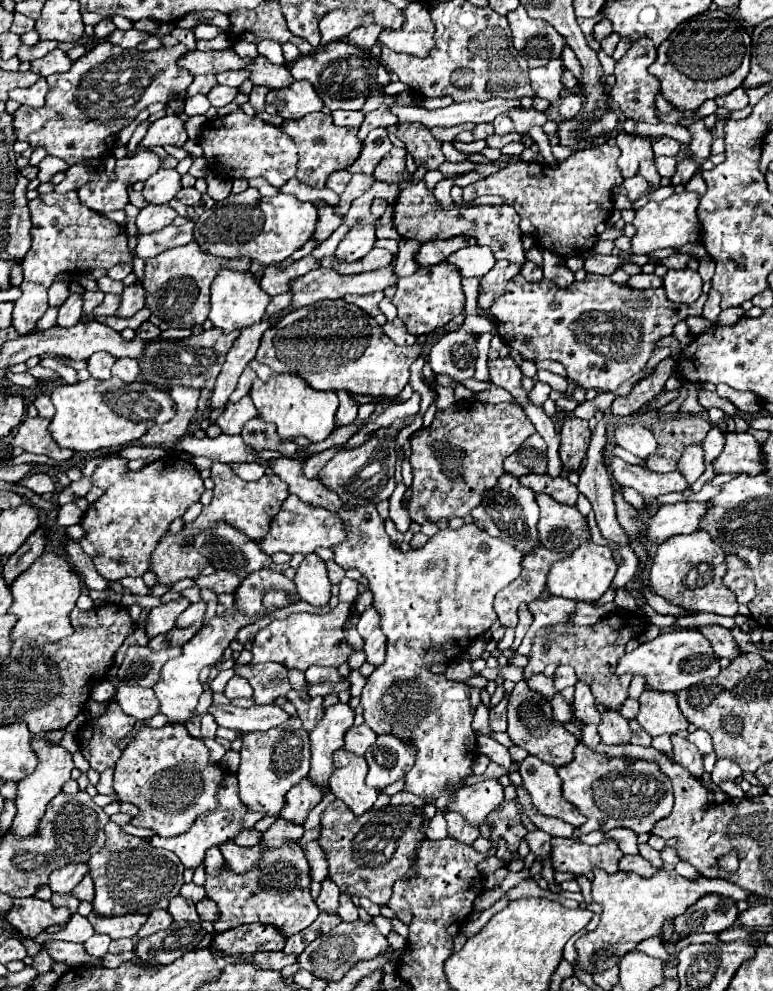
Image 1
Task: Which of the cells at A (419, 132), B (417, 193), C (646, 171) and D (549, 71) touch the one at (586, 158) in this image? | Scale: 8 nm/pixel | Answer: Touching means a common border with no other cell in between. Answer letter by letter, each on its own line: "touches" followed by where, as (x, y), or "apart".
A: apart
B: touches (513, 208)
C: apart
D: apart

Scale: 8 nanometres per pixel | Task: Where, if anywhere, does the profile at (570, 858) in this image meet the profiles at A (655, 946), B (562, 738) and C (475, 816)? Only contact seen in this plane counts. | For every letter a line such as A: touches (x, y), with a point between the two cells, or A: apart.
A: apart
B: apart
C: apart

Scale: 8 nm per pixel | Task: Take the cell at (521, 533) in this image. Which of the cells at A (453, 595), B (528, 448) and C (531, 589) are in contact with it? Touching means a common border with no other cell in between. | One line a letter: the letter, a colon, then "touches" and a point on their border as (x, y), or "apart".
A: touches (497, 537)
B: touches (512, 474)
C: touches (532, 550)

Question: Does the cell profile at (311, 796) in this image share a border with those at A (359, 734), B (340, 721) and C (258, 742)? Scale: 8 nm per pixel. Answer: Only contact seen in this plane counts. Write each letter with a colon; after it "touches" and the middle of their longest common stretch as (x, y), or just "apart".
A: apart
B: touches (315, 782)
C: touches (289, 791)

